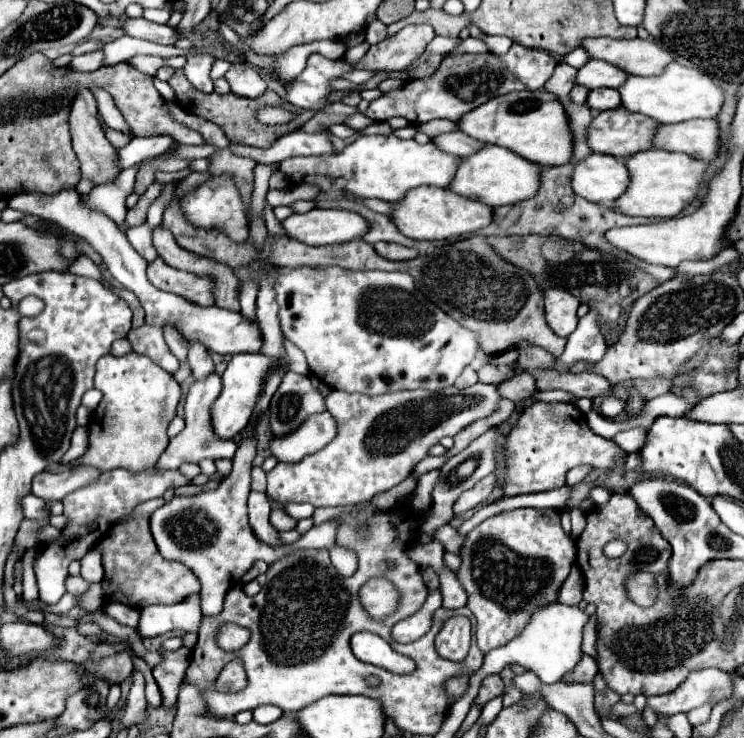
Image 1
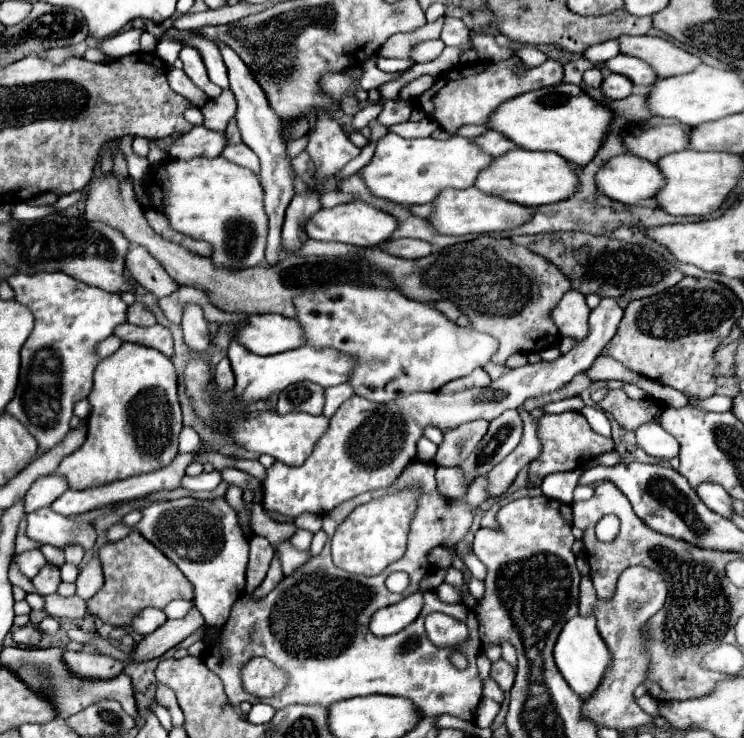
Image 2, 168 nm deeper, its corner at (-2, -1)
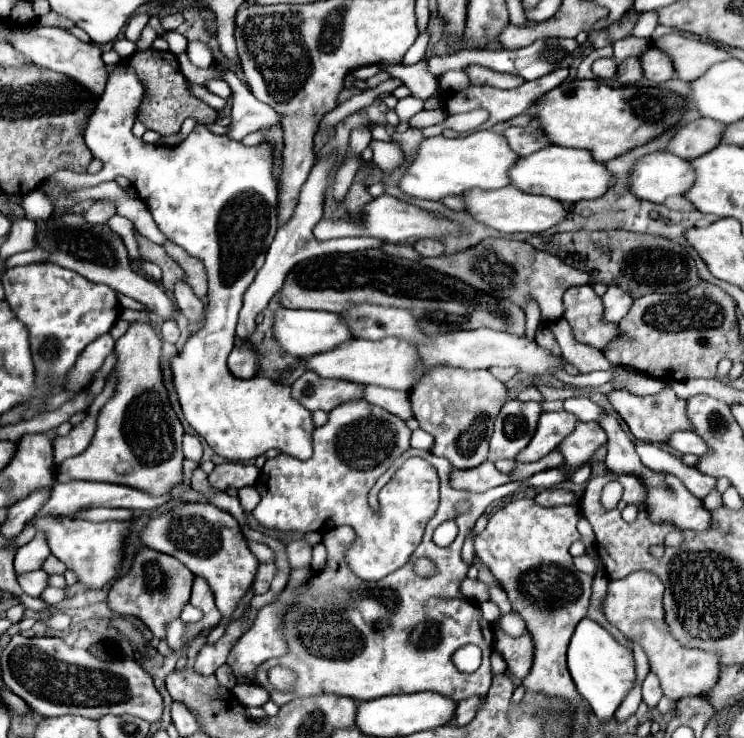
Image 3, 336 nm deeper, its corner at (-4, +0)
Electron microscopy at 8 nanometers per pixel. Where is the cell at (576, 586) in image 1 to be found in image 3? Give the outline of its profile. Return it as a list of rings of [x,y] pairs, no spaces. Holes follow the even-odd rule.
[[[634,571],[624,579],[610,581],[608,593],[602,599],[602,613],[610,625],[620,629],[620,633],[638,643],[648,655],[650,671],[660,679],[662,691],[668,699],[678,701],[682,697],[700,697],[718,679],[718,655],[700,649],[682,647],[666,629],[664,609],[662,609],[664,585],[652,571]]]

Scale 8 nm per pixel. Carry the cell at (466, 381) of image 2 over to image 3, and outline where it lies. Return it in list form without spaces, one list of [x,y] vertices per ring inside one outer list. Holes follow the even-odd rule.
[[[436,367],[418,383],[418,387],[410,391],[414,419],[418,419],[420,427],[434,437],[432,453],[448,459],[456,469],[470,469],[486,461],[492,425],[504,405],[504,399],[506,399],[504,383],[498,381],[488,369],[466,371],[466,369],[454,369],[454,367]]]

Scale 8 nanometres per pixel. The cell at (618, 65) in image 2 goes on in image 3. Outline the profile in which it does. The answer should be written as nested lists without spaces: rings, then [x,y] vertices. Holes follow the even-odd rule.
[[[656,47],[646,49],[640,57],[640,63],[642,63],[644,77],[654,83],[664,83],[674,77],[674,67],[672,67],[670,59],[662,51],[658,51]]]

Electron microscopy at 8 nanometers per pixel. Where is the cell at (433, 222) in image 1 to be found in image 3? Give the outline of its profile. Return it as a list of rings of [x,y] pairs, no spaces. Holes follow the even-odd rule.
[[[508,185],[502,189],[494,189],[494,191],[482,191],[482,189],[470,189],[464,193],[464,209],[482,225],[488,225],[500,233],[518,233],[518,231],[526,231],[526,233],[542,233],[550,227],[554,227],[556,223],[560,223],[566,213],[568,207],[556,199],[548,199],[544,195],[528,195],[522,193],[520,189]]]

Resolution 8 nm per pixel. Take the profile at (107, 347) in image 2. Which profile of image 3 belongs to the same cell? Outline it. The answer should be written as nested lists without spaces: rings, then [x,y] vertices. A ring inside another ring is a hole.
[[[106,333],[102,337],[98,337],[94,343],[90,343],[82,355],[78,357],[76,365],[72,367],[72,371],[68,373],[68,385],[66,389],[76,391],[80,387],[86,385],[88,379],[92,379],[92,375],[102,367],[104,359],[114,351],[114,339]]]

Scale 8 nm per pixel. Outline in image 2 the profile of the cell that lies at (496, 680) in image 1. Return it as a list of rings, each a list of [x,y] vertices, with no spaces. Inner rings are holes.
[[[498,660],[496,664],[492,664],[492,670],[490,670],[490,676],[500,684],[500,688],[504,692],[508,692],[514,684],[514,676],[516,676],[516,666],[508,664],[506,660]]]

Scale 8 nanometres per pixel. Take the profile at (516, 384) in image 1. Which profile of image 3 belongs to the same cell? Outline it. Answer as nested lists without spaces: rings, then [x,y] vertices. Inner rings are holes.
[[[566,411],[543,412],[532,441],[516,455],[518,463],[538,461],[558,447],[558,443],[574,429],[578,417]]]

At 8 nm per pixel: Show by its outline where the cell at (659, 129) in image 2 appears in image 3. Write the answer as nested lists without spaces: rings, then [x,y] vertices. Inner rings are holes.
[[[714,119],[690,121],[690,123],[678,127],[678,131],[668,141],[666,151],[682,157],[686,161],[696,159],[696,157],[708,153],[714,145],[720,143],[724,127],[726,125],[716,123]]]

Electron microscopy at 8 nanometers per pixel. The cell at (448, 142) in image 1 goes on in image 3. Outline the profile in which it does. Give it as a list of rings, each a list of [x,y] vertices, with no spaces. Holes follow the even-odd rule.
[[[528,125],[528,127],[510,127],[502,135],[506,137],[510,149],[514,153],[518,153],[520,157],[526,157],[526,155],[530,155],[530,153],[550,145],[546,135],[542,135],[542,131],[538,127],[534,127],[534,125]]]

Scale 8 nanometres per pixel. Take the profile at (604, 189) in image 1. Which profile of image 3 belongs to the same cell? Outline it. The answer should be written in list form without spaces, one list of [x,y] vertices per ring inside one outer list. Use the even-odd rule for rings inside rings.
[[[666,151],[650,153],[638,159],[630,171],[630,193],[638,199],[664,203],[666,197],[682,195],[694,183],[690,165]]]

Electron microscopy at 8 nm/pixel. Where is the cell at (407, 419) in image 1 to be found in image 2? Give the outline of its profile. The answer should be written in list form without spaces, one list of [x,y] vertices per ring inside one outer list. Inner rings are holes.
[[[602,298],[600,306],[592,310],[590,314],[590,336],[580,340],[578,346],[574,350],[570,350],[568,354],[564,354],[560,360],[554,362],[540,362],[540,364],[526,364],[522,368],[514,368],[510,372],[506,372],[504,376],[500,376],[498,380],[494,380],[490,386],[486,388],[470,388],[464,392],[456,392],[456,394],[438,394],[438,392],[414,392],[408,396],[402,396],[400,400],[392,400],[386,404],[376,404],[370,402],[362,396],[352,396],[346,402],[342,402],[342,406],[336,410],[336,414],[330,418],[330,426],[328,430],[320,436],[320,440],[314,446],[314,452],[310,454],[310,458],[302,464],[302,466],[288,466],[282,462],[274,462],[268,470],[266,470],[266,478],[264,478],[264,494],[262,494],[262,508],[266,512],[278,512],[282,516],[288,518],[298,518],[300,514],[308,512],[308,514],[316,514],[316,516],[324,516],[330,510],[334,510],[338,504],[368,492],[368,490],[376,490],[380,486],[390,486],[402,472],[402,468],[414,460],[416,456],[416,440],[422,436],[422,428],[426,424],[438,426],[440,430],[448,430],[452,426],[460,426],[464,422],[470,420],[494,420],[496,416],[500,416],[504,410],[508,408],[518,408],[524,404],[524,400],[528,398],[538,398],[544,396],[548,392],[560,390],[562,386],[566,386],[576,374],[588,370],[592,366],[592,362],[598,358],[600,350],[612,340],[612,336],[618,330],[618,324],[622,320],[622,308],[618,306],[616,300],[612,298]]]

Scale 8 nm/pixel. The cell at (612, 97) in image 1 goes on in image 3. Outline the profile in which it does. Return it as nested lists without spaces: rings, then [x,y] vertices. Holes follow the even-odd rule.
[[[630,57],[630,59],[624,59],[622,63],[618,63],[616,77],[618,77],[618,81],[622,85],[636,85],[636,83],[640,83],[640,79],[644,75],[642,75],[642,67],[640,67],[638,57]]]

